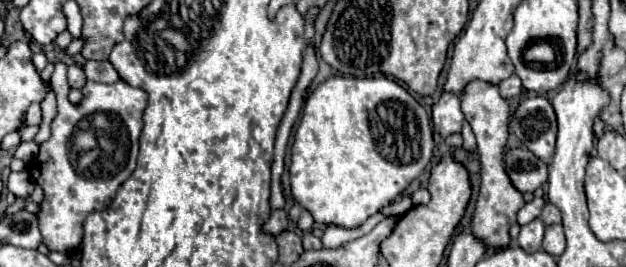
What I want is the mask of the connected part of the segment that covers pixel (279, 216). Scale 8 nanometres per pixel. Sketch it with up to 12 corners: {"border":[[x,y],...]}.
{"border":[[272,210],[262,230],[276,236],[286,228],[288,214]]}

